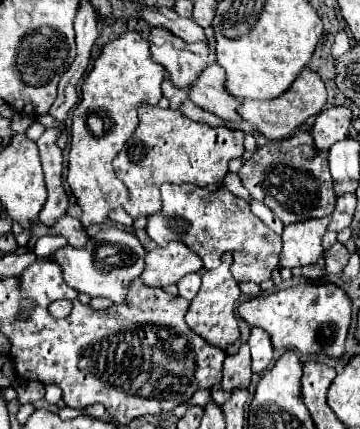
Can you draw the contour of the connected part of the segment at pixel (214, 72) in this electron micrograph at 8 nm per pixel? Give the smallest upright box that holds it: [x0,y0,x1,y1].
[189,65,241,121]

